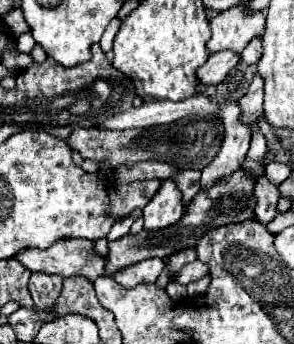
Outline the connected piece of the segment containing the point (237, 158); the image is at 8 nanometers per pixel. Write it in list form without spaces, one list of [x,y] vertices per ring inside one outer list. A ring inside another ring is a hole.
[[[227,102],[221,108],[221,116],[225,122],[225,144],[221,146],[221,152],[217,154],[213,164],[209,164],[203,170],[201,186],[209,186],[209,184],[213,184],[213,180],[219,180],[221,176],[227,176],[227,174],[239,170],[245,160],[245,154],[249,150],[251,130],[247,124],[241,122],[243,110],[241,110],[239,102]]]

